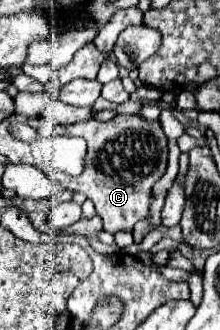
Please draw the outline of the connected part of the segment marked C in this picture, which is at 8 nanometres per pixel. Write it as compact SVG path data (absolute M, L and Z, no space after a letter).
M116 115L110 121L82 121L74 125L60 125L56 127L58 135L80 135L86 139L86 157L84 157L84 169L80 175L64 175L58 173L54 179L68 191L84 193L96 207L96 215L104 221L104 229L108 233L116 231L132 231L134 223L148 217L148 205L152 201L152 185L166 173L168 163L168 139L162 131L162 125L158 121L146 121L140 115Z

